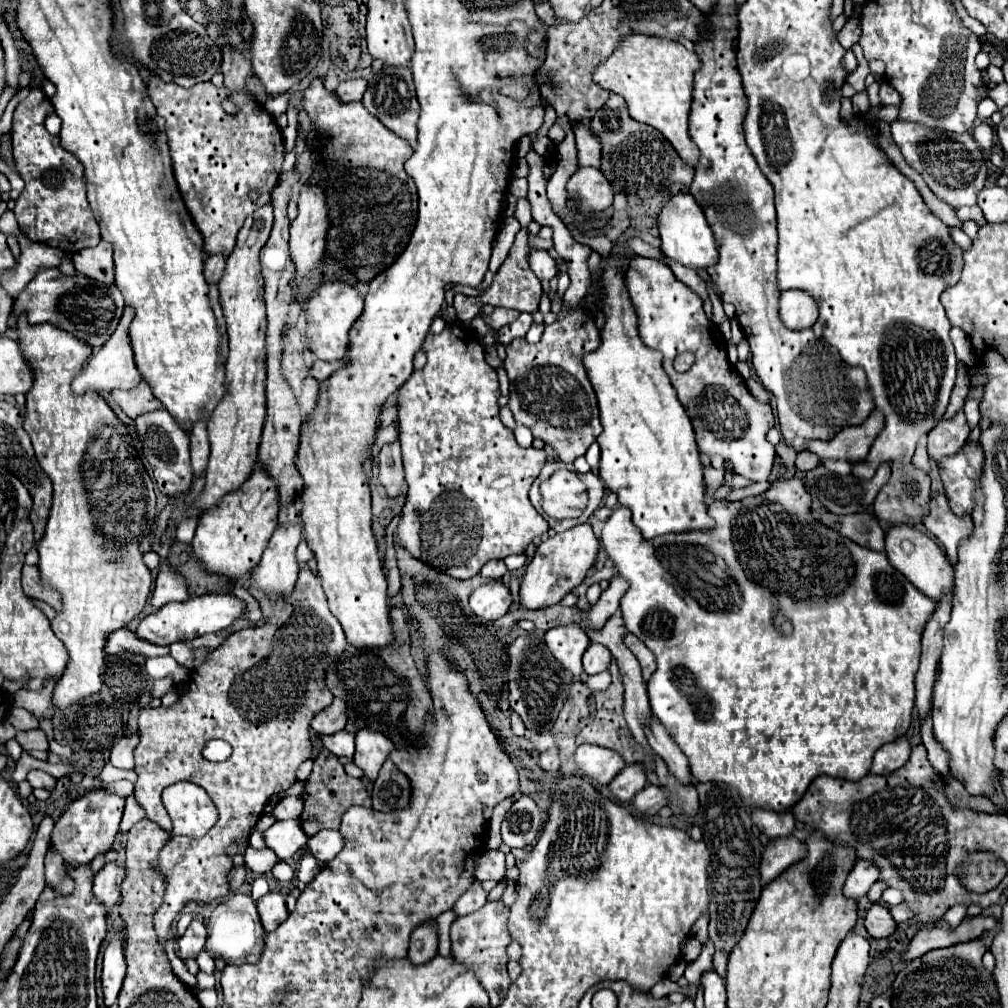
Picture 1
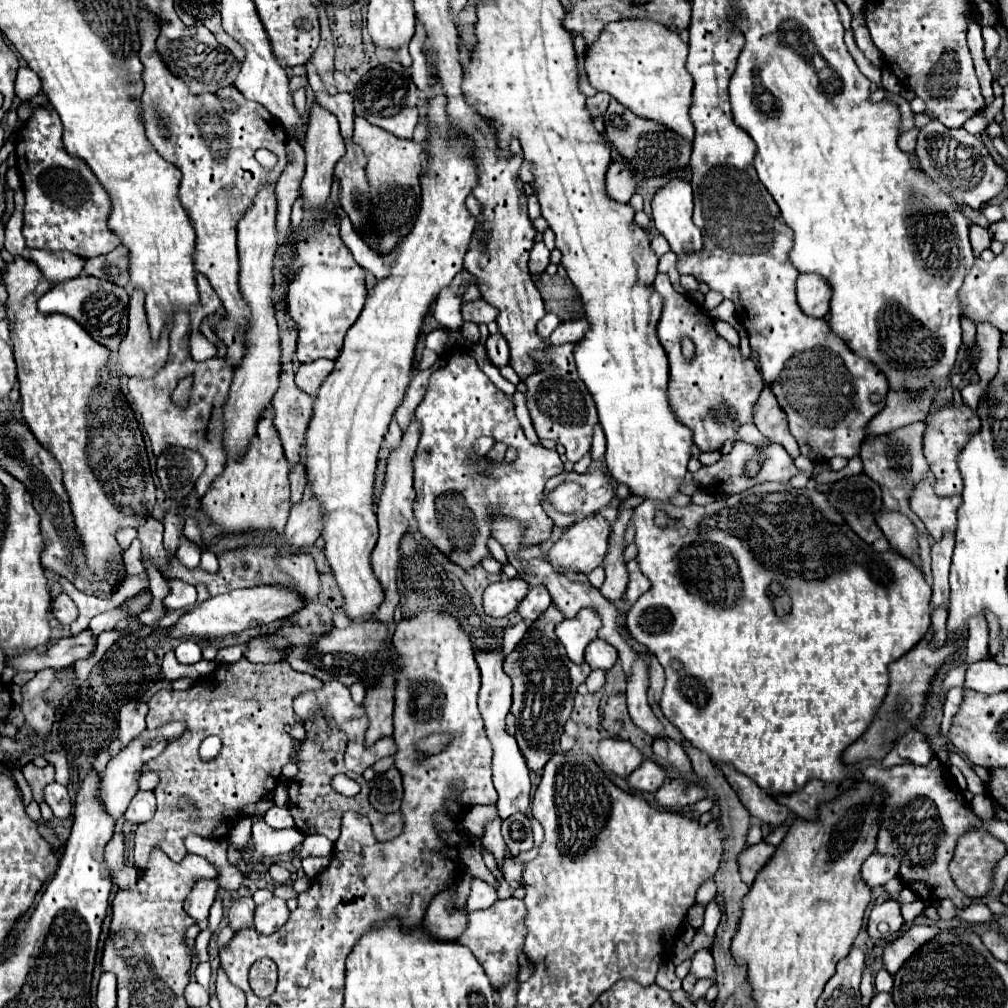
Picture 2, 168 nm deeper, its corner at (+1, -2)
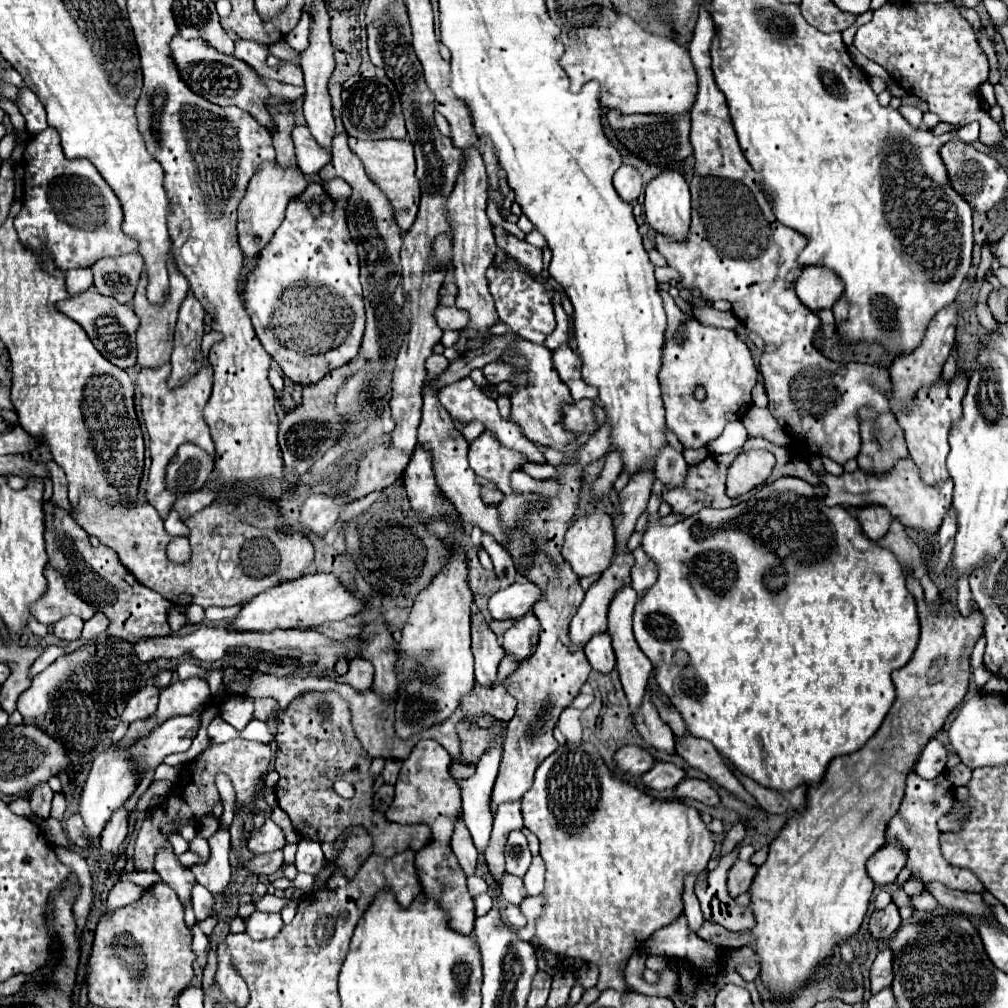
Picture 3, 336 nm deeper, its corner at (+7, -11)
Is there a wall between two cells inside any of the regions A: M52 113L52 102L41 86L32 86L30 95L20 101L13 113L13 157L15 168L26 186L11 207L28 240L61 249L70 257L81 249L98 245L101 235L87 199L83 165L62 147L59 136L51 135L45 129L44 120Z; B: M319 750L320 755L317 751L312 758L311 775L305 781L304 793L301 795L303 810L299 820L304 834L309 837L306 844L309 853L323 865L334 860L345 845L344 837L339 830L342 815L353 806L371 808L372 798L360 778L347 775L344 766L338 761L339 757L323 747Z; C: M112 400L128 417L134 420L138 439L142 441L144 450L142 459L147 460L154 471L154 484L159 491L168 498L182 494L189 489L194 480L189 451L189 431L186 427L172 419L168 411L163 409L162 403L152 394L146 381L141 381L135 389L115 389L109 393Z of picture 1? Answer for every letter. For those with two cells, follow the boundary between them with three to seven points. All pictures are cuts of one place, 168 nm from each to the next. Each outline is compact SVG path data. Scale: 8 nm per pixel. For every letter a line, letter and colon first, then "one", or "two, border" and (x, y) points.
A: one
B: two, border (338, 830), (323, 828), (309, 838)
C: two, border (162, 408), (144, 411), (133, 419)

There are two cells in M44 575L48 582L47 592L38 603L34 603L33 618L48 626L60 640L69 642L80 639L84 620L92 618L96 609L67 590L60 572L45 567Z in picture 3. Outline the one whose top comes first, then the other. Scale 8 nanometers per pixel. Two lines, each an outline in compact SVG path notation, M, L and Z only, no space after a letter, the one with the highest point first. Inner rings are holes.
M45 567L44 575L48 582L47 592L33 605L32 614L35 620L52 628L53 624L64 616L75 615L82 620L89 620L96 614L95 608L67 590L60 572Z
M69 615L55 622L50 630L60 640L69 642L80 639L83 626L84 620L79 618L79 616Z

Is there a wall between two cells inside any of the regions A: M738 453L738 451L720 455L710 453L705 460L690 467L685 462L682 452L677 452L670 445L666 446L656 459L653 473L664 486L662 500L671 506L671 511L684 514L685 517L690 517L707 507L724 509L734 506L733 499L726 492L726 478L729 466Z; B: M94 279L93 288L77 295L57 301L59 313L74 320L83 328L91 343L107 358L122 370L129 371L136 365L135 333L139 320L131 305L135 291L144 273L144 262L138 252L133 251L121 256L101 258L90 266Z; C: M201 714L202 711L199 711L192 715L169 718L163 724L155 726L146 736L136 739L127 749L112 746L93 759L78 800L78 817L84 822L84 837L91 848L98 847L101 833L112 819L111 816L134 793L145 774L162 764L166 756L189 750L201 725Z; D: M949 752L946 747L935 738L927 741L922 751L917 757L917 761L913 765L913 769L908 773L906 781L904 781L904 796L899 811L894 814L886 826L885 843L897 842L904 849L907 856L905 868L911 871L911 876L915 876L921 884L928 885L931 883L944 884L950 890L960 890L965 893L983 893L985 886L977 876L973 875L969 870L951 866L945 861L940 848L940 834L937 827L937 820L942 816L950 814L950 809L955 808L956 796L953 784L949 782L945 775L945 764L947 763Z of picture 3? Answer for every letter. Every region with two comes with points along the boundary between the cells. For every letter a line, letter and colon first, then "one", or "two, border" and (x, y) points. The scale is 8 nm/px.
A: two, border (689, 466), (686, 477), (680, 485), (664, 487)
B: two, border (92, 288), (104, 295), (111, 296), (123, 304), (130, 304)
C: two, border (126, 749), (127, 760), (138, 781)
D: two, border (912, 771), (927, 779), (943, 773)

